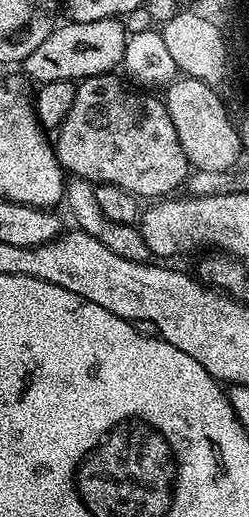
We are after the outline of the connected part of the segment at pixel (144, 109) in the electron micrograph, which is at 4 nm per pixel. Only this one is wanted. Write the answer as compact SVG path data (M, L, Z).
M114 73L95 75L92 78L83 79L76 85L74 104L67 110L67 117L63 119L61 125L58 127L57 133L59 133L59 139L56 137L53 142L55 154L58 155L59 162L68 175L76 178L83 178L86 182L92 184L106 184L108 186L120 186L121 188L125 188L130 194L134 194L135 197L140 200L159 200L164 196L174 195L176 191L178 191L175 189L177 189L178 186L182 187L189 177L189 163L181 146L178 130L174 127L174 122L167 111L166 105L164 105L160 99L158 102L157 99L150 98L150 96L147 95L150 93L147 92L140 93L143 95L140 96L138 102L138 100L131 95L132 87L128 85L122 77L120 77L121 79L115 77L116 75Z

